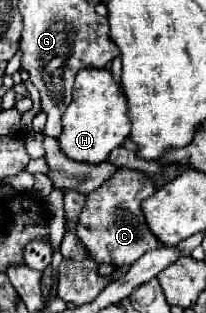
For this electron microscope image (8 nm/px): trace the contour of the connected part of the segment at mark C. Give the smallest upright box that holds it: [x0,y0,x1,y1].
[77,167,161,267]

